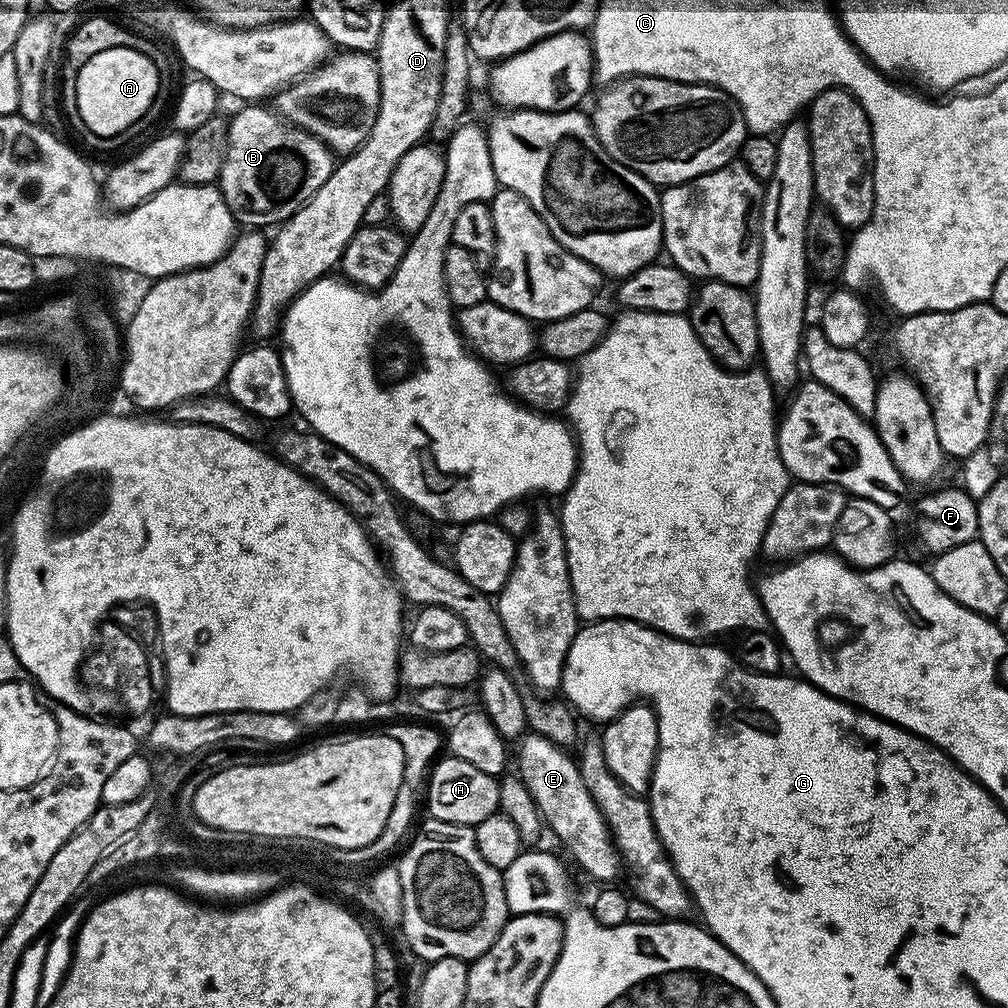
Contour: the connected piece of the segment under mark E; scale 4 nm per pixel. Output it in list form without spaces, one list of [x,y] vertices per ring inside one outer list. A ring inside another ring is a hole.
[[[529,731],[515,745],[514,764],[520,767],[518,775],[530,790],[545,825],[564,843],[565,850],[576,859],[577,866],[596,880],[612,882],[622,872],[620,853],[612,841],[612,832],[608,829],[602,810],[594,802],[586,782],[582,782],[580,767],[567,754],[550,738]]]

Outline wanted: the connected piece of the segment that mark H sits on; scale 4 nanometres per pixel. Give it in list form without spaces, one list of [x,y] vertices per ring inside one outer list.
[[[451,754],[435,761],[426,780],[427,788],[427,815],[434,820],[475,826],[497,815],[500,807],[500,780],[490,774],[482,774],[482,770],[470,766],[470,762],[462,762]]]

